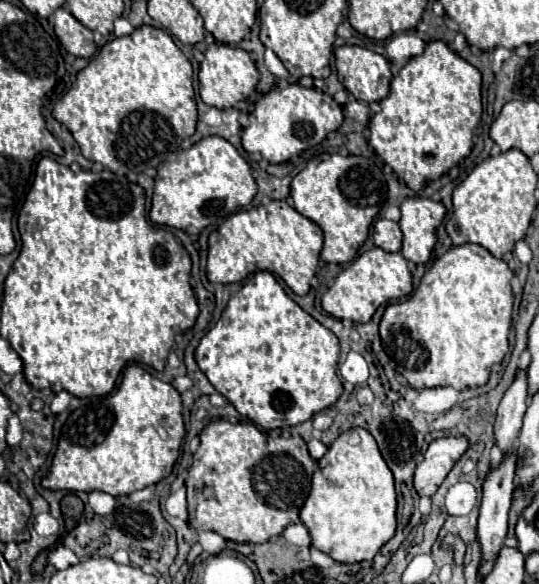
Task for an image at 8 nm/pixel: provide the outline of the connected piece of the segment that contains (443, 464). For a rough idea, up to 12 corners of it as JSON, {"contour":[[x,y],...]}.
{"contour":[[439,437],[415,469],[419,497],[433,497],[467,451],[465,437]]}

